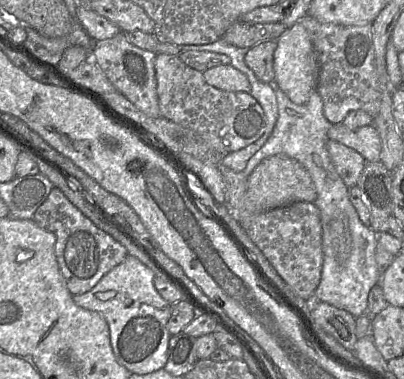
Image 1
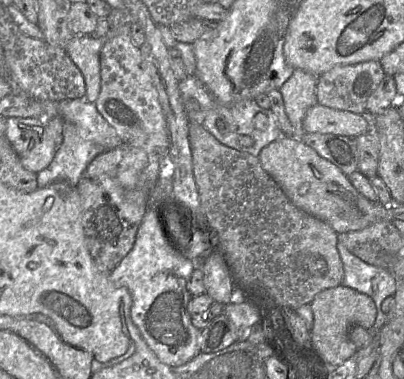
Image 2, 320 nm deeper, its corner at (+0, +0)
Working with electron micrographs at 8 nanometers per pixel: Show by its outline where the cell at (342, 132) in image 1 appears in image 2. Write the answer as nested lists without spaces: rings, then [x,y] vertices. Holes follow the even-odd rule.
[[[316,104],[303,119],[305,133],[334,134],[355,138],[370,131],[372,117],[367,112],[355,114]]]

